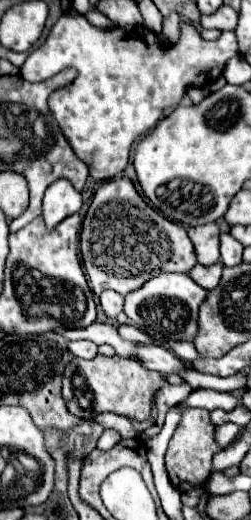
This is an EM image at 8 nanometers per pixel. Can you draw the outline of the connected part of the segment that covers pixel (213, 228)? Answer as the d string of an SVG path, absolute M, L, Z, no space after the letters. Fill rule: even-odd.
M215 222L197 228L187 228L187 232L195 246L199 264L211 266L219 262L219 226Z

